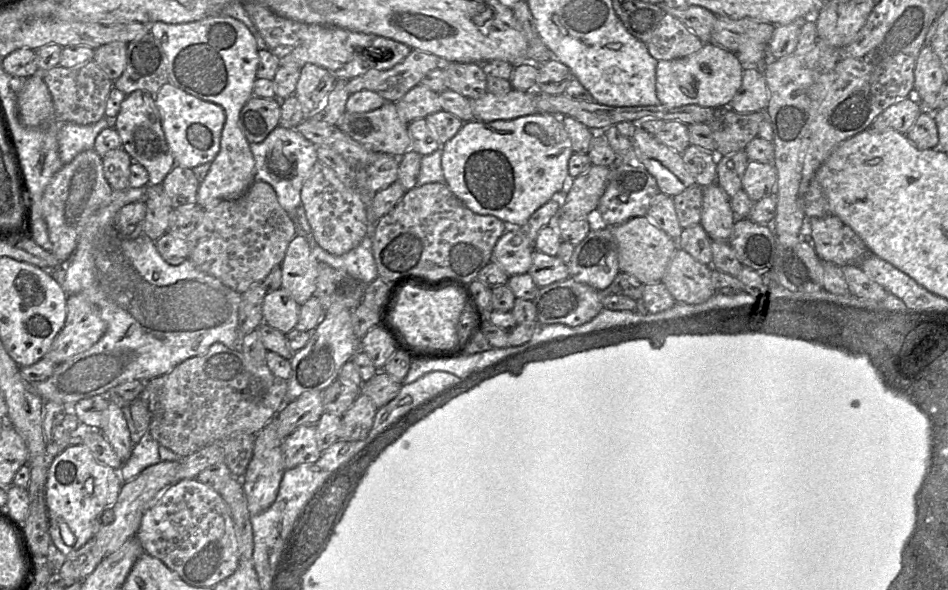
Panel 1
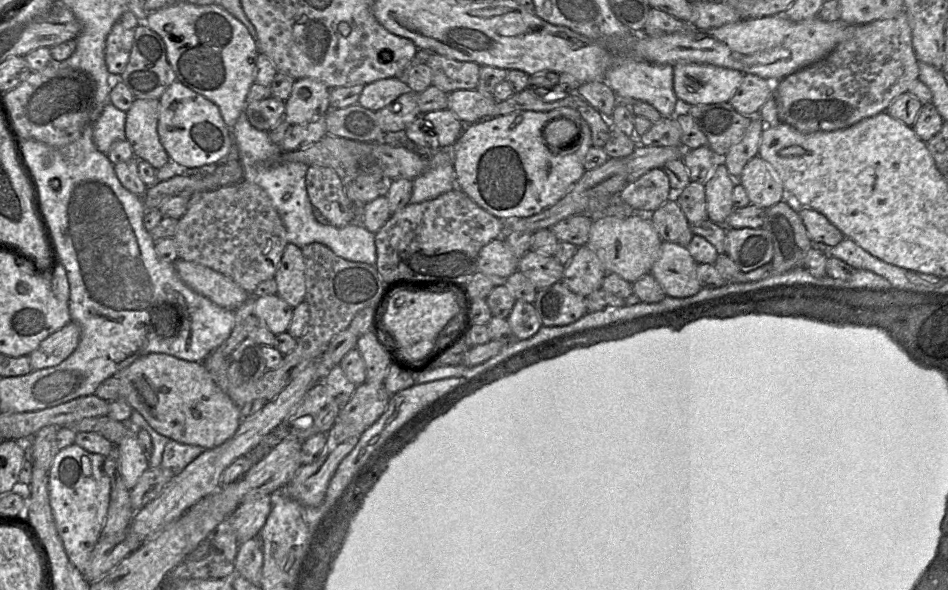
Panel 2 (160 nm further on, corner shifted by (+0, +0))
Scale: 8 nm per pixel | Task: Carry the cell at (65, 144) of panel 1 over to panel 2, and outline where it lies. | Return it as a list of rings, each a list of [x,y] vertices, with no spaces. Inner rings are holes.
[[[111,103],[104,106],[93,124],[93,141],[100,152],[107,155],[115,141],[126,139],[125,121],[126,112],[119,110]]]

